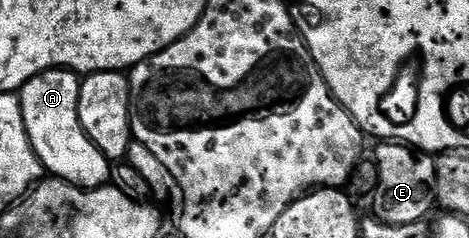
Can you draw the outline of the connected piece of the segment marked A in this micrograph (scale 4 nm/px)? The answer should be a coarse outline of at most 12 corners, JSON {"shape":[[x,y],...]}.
{"shape":[[47,69],[18,90],[53,178],[101,189],[114,165],[78,119],[81,78]]}

